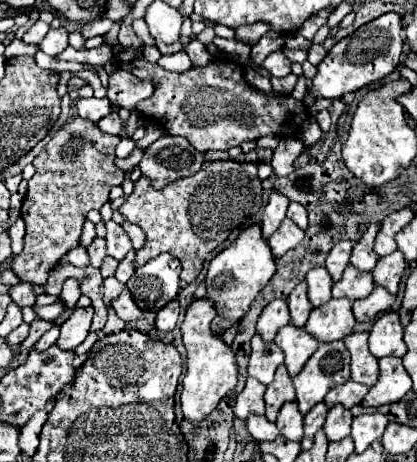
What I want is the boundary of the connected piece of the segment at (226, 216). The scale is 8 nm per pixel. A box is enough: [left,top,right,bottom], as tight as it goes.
[119,160,263,284]

